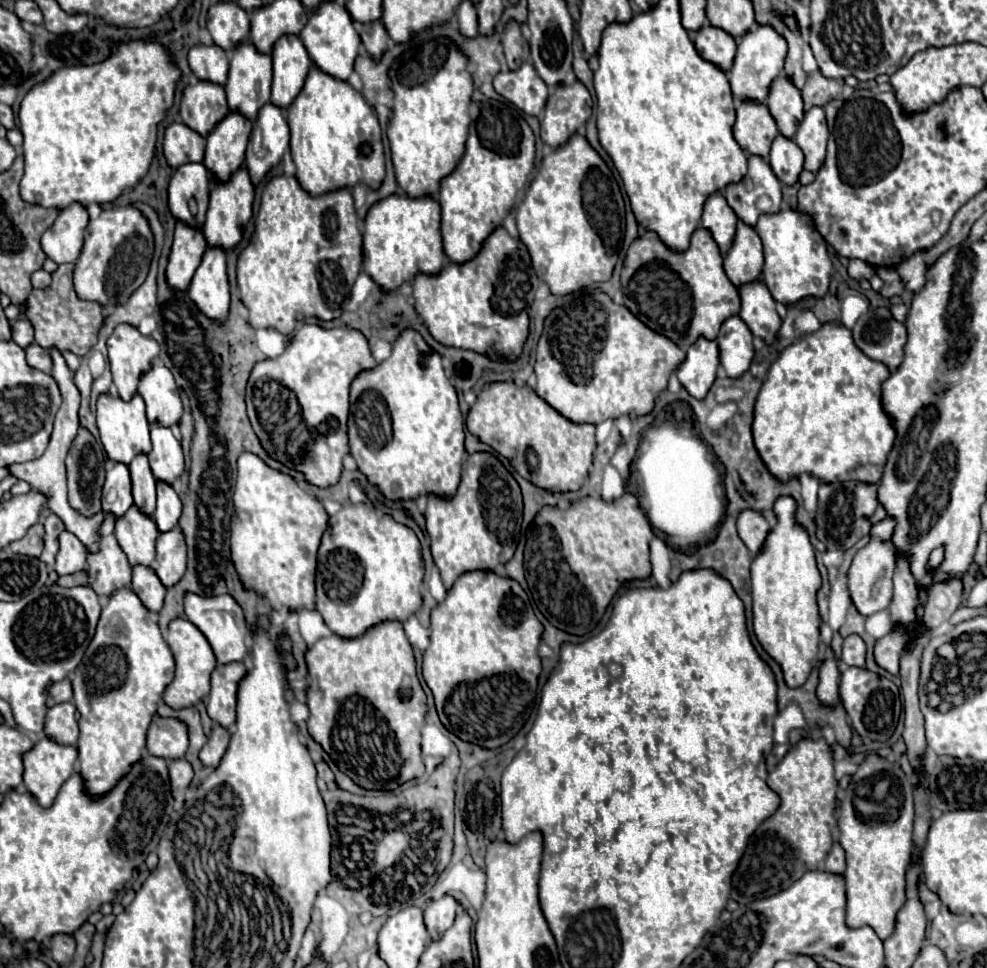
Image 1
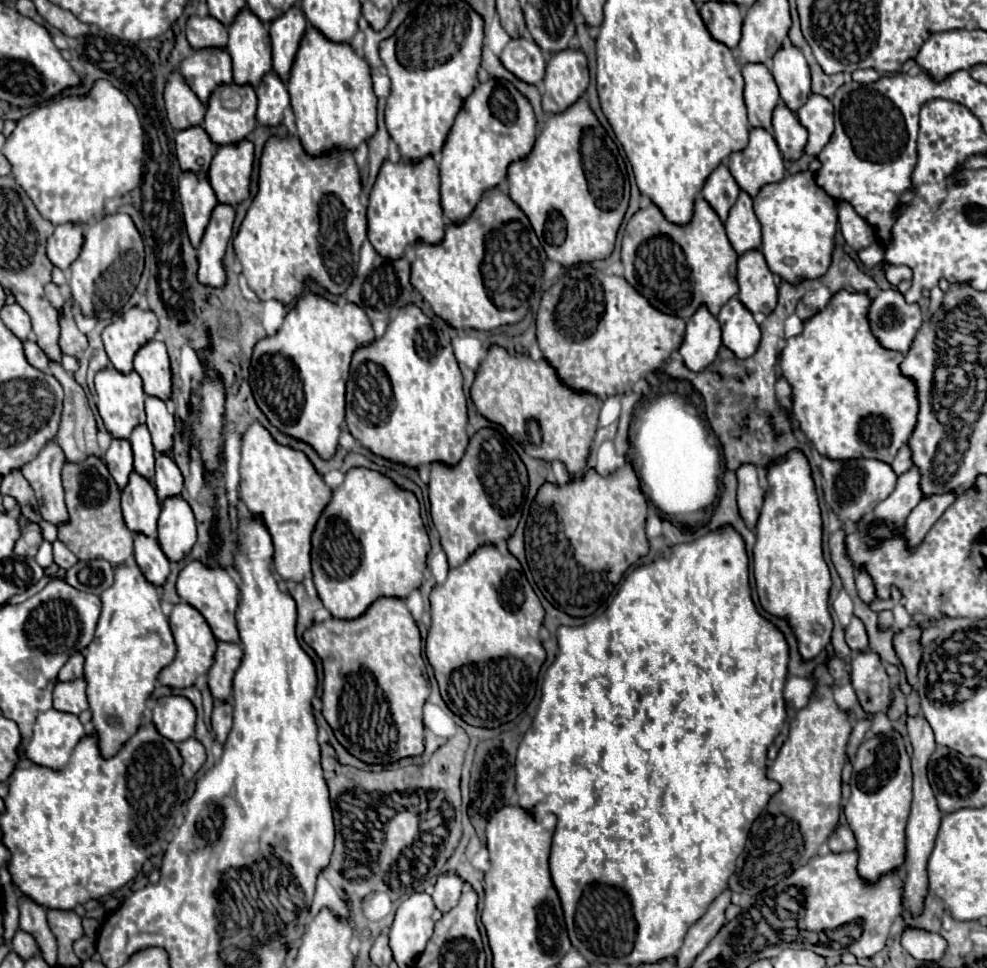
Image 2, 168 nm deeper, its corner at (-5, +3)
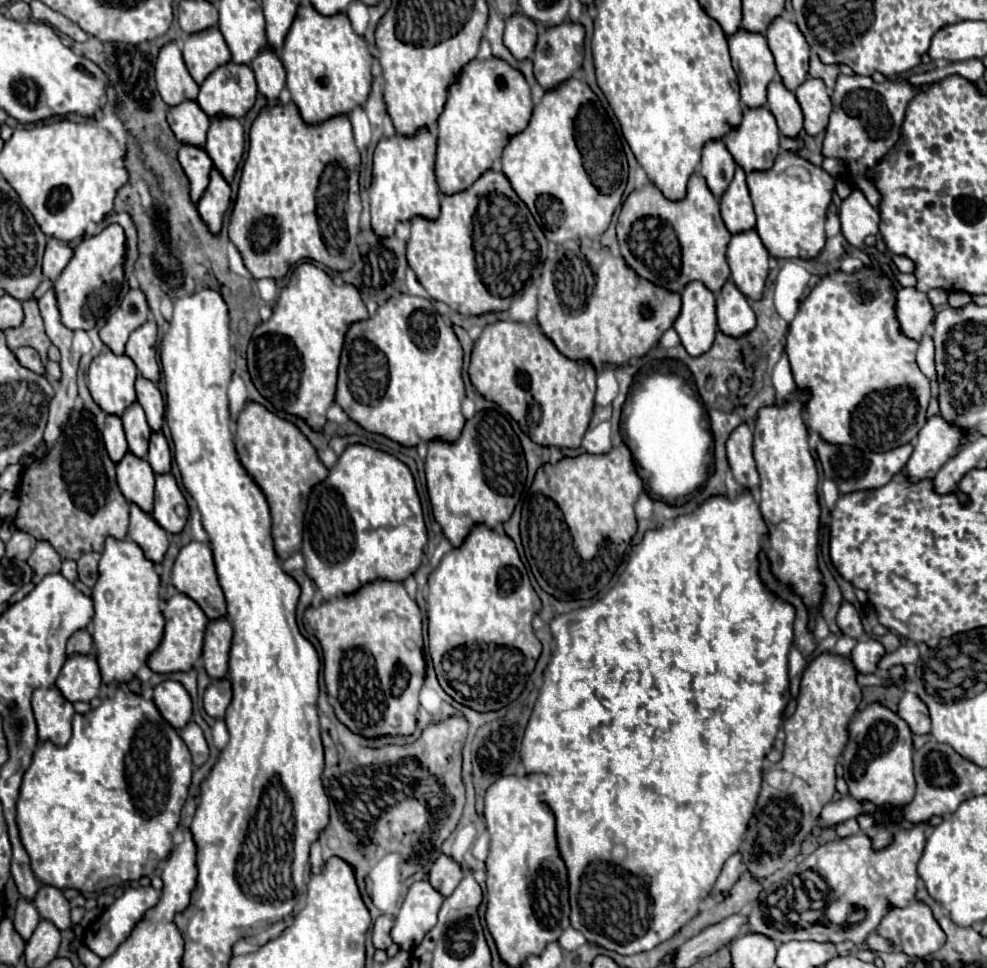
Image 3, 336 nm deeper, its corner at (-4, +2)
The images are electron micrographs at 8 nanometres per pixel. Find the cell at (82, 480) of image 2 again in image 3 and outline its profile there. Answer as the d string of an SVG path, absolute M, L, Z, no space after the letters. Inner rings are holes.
M80 402L74 406L56 444L46 446L44 440L40 442L16 498L20 506L14 526L32 534L38 542L52 544L62 560L78 560L84 552L102 552L108 536L126 538L128 534L130 504L116 484L114 462L108 458L94 414Z

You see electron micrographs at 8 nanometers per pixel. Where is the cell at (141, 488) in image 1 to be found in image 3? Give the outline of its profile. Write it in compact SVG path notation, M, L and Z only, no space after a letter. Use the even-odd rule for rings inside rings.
M132 402L132 406L128 406L128 410L124 410L122 424L124 424L130 452L134 452L136 456L144 456L148 452L148 440L150 440L152 430L150 430L150 426L146 422L146 414L138 402Z

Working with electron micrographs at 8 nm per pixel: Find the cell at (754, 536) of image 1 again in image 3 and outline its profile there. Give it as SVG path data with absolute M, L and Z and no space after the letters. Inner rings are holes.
M748 422L740 424L736 430L732 430L728 442L726 442L728 462L734 472L736 482L742 488L756 490L760 478L756 472L754 456L752 456L752 426Z

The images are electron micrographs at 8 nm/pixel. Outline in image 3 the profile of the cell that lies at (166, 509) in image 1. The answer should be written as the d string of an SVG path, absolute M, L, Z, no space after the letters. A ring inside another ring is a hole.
M152 432L146 458L148 458L148 462L150 462L150 466L152 466L152 470L154 470L156 474L170 472L170 460L172 460L172 454L170 454L168 442L166 442L166 438L164 438L162 432Z

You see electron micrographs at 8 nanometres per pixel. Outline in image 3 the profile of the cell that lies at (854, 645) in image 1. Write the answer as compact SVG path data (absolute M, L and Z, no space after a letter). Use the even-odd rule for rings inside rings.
M842 602L840 610L838 610L838 616L836 616L836 622L842 630L844 636L850 636L854 640L862 638L864 636L864 628L862 628L862 620L860 620L860 614L858 610L850 604L850 602Z

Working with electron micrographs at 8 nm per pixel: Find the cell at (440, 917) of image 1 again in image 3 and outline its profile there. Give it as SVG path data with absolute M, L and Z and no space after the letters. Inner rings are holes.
M440 854L434 864L432 864L432 870L430 870L430 884L444 896L448 898L448 894L452 894L452 890L460 884L462 880L462 866L452 860L450 856L446 854Z

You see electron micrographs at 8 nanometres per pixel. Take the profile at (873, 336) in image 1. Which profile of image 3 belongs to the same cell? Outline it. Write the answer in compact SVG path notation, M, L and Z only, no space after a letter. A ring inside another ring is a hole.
M902 288L896 294L896 314L902 326L902 332L908 338L914 338L917 342L924 334L934 331L934 308L926 296L926 292L920 292L916 288Z

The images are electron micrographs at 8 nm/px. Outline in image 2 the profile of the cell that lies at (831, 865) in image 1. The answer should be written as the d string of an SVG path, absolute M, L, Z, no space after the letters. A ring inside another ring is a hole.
M847 825L837 827L837 829L833 831L833 835L829 837L827 847L829 847L829 851L833 851L833 853L853 851L853 849L855 849L855 837L853 837L853 831L851 831Z

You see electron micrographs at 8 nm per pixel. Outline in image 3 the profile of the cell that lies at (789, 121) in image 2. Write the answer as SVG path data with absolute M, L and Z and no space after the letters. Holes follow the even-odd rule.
M772 80L768 84L768 108L772 110L778 128L784 136L796 138L802 130L802 110L800 104L796 102L794 92L790 92L782 80Z

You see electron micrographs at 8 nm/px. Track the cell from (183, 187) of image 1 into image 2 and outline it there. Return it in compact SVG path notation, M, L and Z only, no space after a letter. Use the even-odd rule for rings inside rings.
M191 127L185 131L177 131L175 145L177 145L177 159L181 165L181 171L193 171L193 173L209 171L215 145L211 143L203 127Z

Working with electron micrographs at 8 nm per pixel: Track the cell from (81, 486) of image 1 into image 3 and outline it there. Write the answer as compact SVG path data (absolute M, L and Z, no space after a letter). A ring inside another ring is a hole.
M24 300L22 308L24 308L22 324L18 328L12 328L12 330L2 330L6 336L6 344L10 350L16 350L20 346L30 346L30 348L38 350L42 360L46 362L50 338L44 332L44 322L42 322L40 312L38 312L38 302L36 300Z

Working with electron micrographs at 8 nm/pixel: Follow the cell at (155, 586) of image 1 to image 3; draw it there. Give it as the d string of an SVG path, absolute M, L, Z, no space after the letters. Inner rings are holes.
M136 504L130 506L130 530L128 536L144 550L152 562L162 562L168 550L168 532Z

